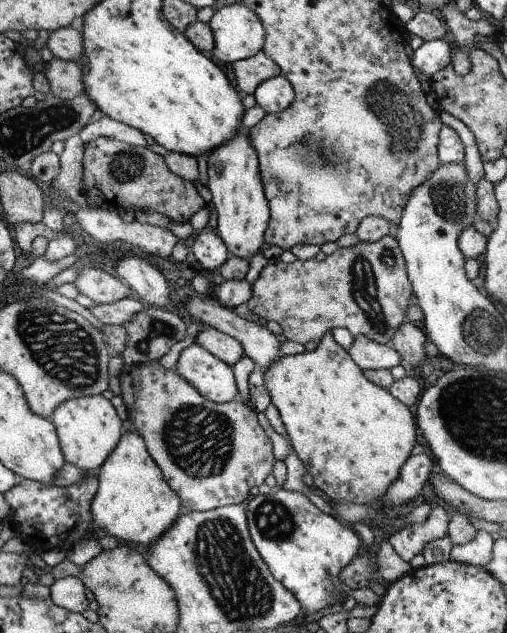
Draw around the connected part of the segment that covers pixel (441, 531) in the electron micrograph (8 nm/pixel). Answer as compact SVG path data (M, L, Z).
M440 500L437 501L439 505L430 503L432 510L424 522L405 524L389 536L388 542L403 561L409 562L415 555L422 554L429 541L448 536L450 517L446 507Z

